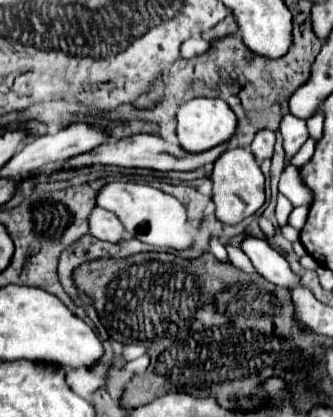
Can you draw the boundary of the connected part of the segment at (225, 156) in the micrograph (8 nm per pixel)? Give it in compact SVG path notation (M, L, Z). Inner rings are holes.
M228 149L224 151L210 175L212 179L212 199L216 203L216 219L224 225L236 225L246 217L254 215L264 205L264 175L256 159L244 149Z

